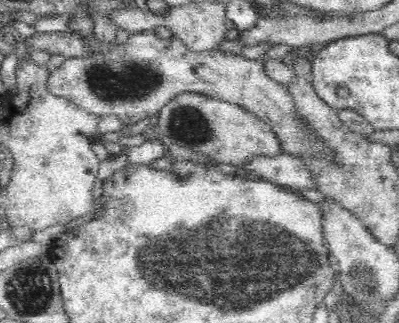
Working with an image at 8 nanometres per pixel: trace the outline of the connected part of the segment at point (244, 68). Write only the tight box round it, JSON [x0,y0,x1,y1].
[47,31,337,163]

